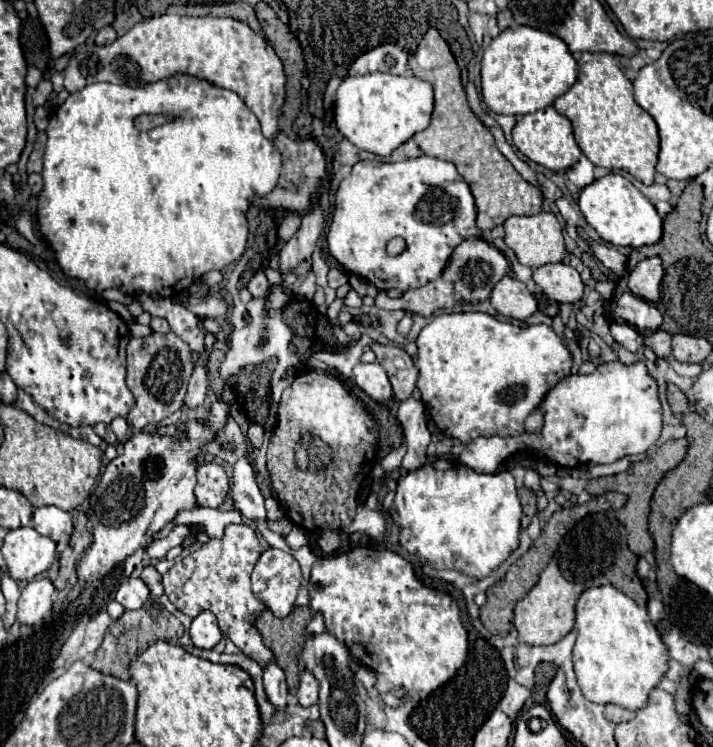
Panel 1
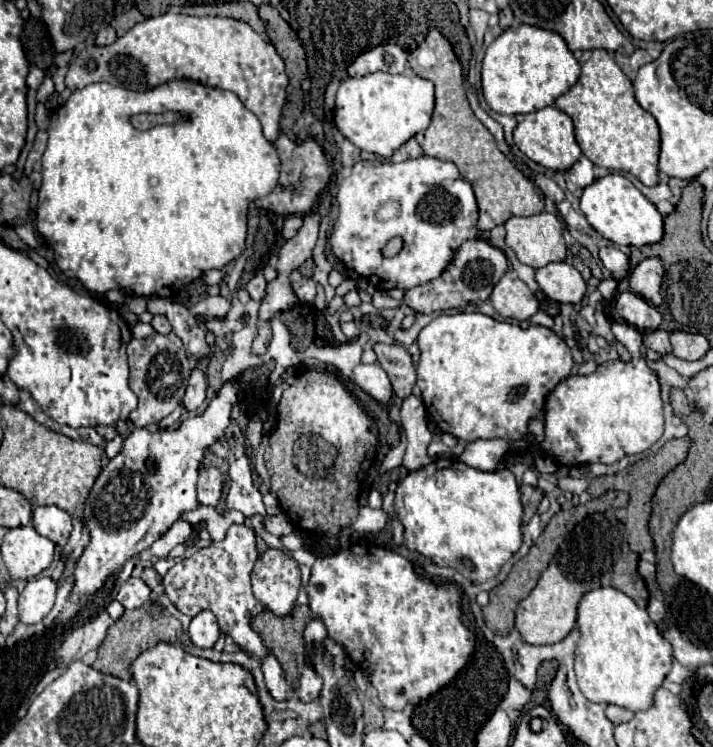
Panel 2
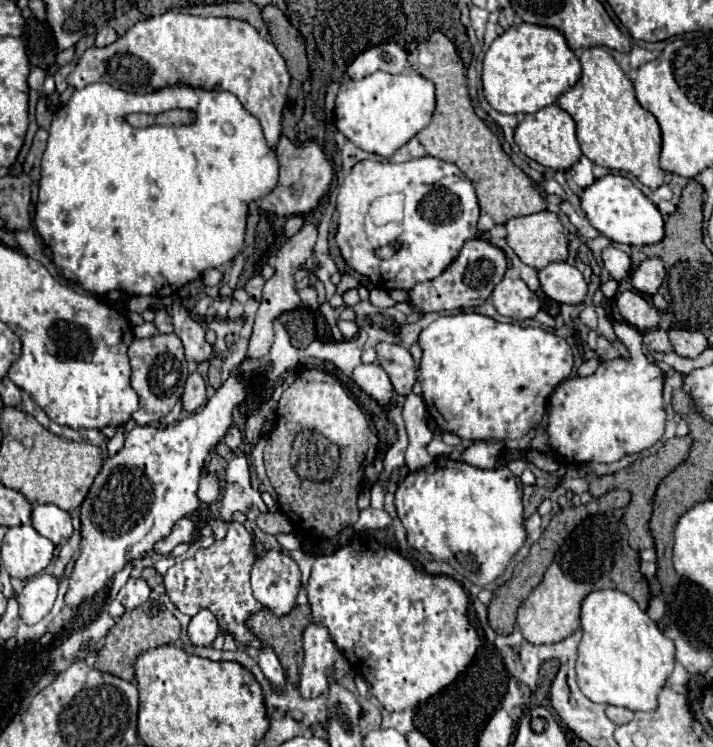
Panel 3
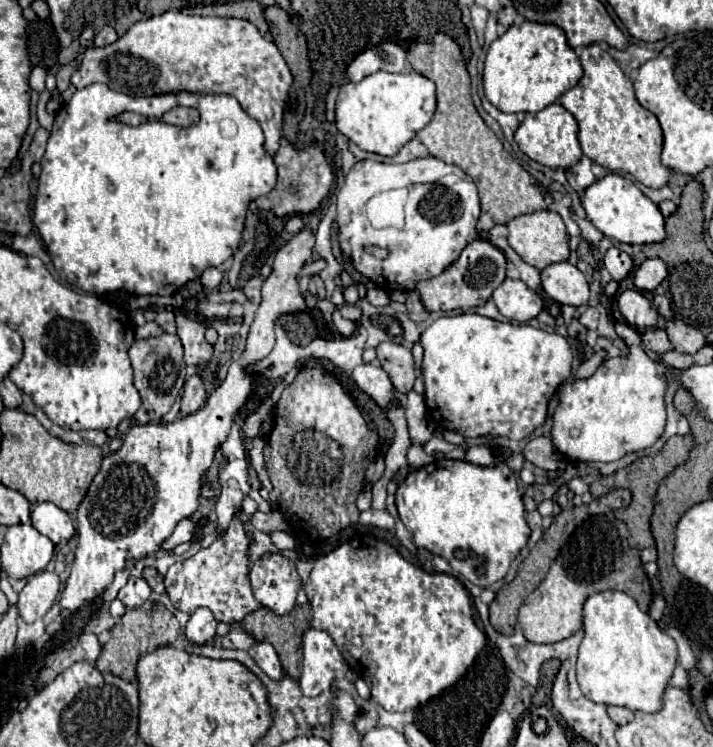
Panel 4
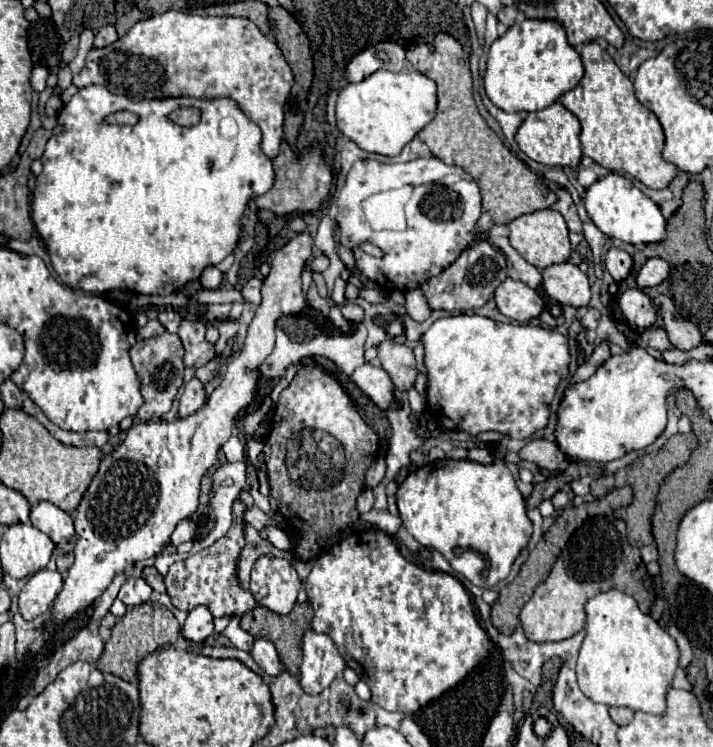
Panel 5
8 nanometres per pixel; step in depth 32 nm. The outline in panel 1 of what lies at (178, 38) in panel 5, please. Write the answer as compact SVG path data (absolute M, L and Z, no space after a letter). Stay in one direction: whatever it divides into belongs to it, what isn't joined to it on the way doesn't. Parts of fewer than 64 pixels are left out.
M162 14L138 22L108 46L88 42L72 54L64 76L64 88L68 92L78 92L94 82L132 84L136 88L136 84L152 84L174 74L190 74L218 88L236 92L260 120L264 136L268 140L276 138L278 114L286 98L282 60L260 34L234 18Z

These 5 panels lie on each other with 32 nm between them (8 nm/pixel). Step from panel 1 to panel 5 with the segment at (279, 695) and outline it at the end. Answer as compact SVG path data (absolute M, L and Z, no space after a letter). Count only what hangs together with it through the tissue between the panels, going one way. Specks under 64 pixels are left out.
M256 638L254 646L252 646L252 658L256 660L256 664L260 664L268 674L276 676L282 670L282 664L278 660L278 652L274 648L274 644L266 638Z

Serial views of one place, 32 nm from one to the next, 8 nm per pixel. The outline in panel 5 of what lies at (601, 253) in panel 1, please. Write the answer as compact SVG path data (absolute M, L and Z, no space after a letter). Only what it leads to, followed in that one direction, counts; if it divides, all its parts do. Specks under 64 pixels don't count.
M612 246L608 250L608 254L606 254L606 268L612 274L612 278L616 282L620 282L620 280L624 280L628 276L628 272L632 268L632 256L628 252L618 250L618 248Z

